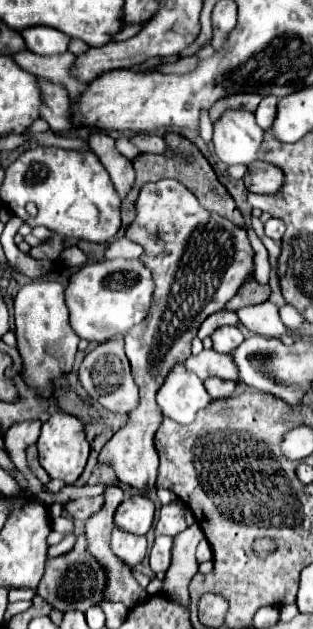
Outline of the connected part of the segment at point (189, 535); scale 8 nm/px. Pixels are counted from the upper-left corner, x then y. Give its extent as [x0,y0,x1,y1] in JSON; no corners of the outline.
[162,523,204,607]

